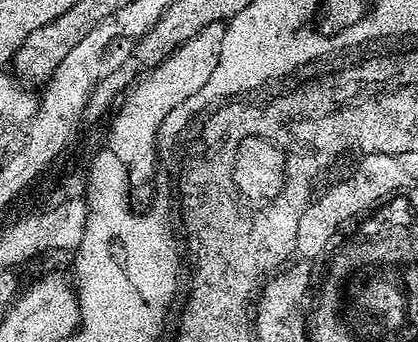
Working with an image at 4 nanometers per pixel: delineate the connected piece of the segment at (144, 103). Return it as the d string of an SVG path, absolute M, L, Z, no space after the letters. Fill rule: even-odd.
M218 21L209 23L205 28L187 40L166 57L159 65L151 70L146 70L132 84L126 95L118 104L118 111L114 115L109 127L109 137L115 141L123 139L120 154L126 159L127 171L135 173L135 161L139 157L151 157L154 166L158 164L158 152L156 150L156 135L159 133L160 123L164 116L180 105L191 95L195 95L217 69L221 63L222 44L220 39L225 37L226 22Z

